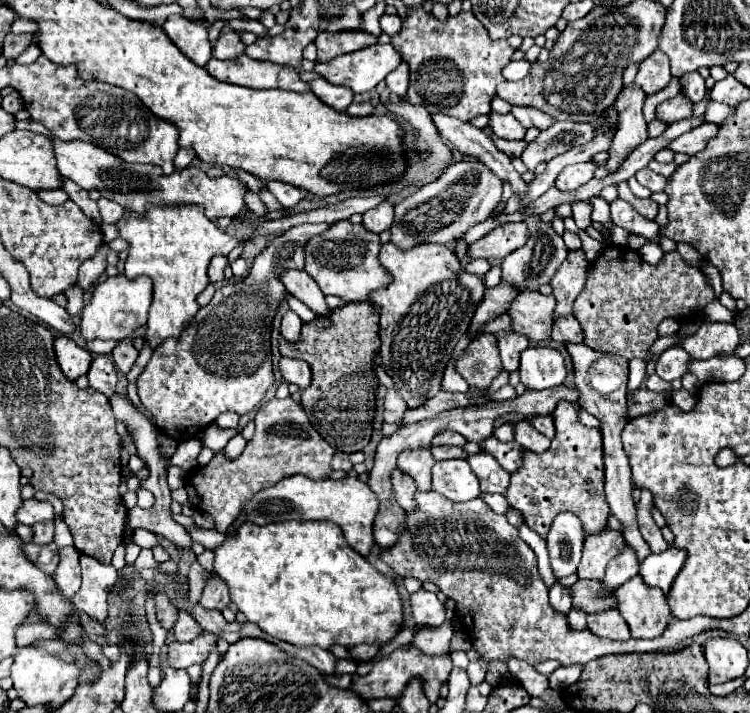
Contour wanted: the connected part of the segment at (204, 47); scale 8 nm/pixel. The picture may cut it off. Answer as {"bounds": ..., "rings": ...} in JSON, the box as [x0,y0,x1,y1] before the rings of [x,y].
{"bounds":[161,15,211,67],"rings":[[[169,15],[161,27],[167,37],[177,45],[177,49],[187,55],[199,67],[205,67],[211,59],[211,43],[207,39],[207,29],[199,23],[187,21],[181,15]]]}

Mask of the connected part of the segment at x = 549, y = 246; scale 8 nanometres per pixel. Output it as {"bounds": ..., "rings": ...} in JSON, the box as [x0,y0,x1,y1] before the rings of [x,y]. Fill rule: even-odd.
{"bounds":[503,215,569,291],"rings":[[[537,215],[527,217],[525,223],[531,229],[531,237],[529,237],[527,245],[521,247],[519,251],[513,251],[511,255],[507,255],[503,259],[503,281],[513,283],[519,291],[525,291],[529,287],[529,283],[535,283],[535,289],[549,283],[551,277],[555,275],[555,269],[559,269],[559,265],[565,261],[565,257],[569,253],[563,239],[553,231],[553,227],[549,223],[539,221]]]}

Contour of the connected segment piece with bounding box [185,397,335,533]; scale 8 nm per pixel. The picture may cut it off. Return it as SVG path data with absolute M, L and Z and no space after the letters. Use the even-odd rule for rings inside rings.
M271 399L259 407L255 415L255 435L247 443L243 455L235 461L227 461L223 453L217 453L207 467L197 469L185 489L189 493L190 504L211 513L215 529L225 533L241 513L241 505L261 489L275 485L279 479L297 473L309 479L325 479L331 473L333 453L335 449L311 427L303 407L295 399Z

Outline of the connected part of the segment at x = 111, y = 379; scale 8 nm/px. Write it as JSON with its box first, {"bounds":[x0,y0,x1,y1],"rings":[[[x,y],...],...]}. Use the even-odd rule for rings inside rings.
{"bounds":[87,355,117,397],"rings":[[[97,355],[91,363],[87,377],[93,389],[111,397],[115,393],[115,383],[117,383],[117,369],[113,365],[111,355]]]}

